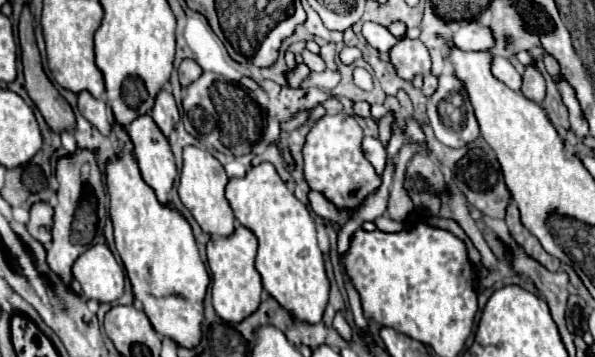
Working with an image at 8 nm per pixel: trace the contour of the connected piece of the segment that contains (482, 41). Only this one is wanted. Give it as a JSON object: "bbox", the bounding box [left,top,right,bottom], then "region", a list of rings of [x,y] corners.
{"bbox":[452,20,494,50],"region":[[[476,20],[462,22],[462,28],[452,38],[454,46],[462,50],[490,50],[494,46],[494,32],[486,26],[480,26]]]}

